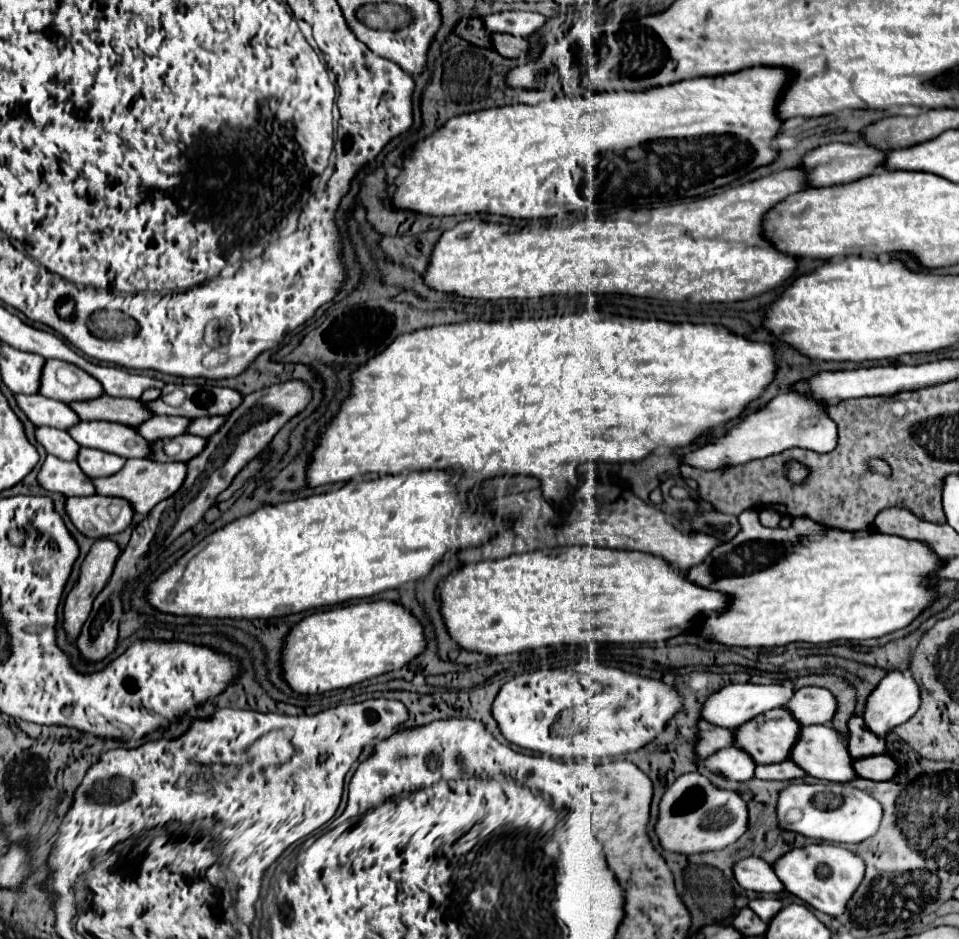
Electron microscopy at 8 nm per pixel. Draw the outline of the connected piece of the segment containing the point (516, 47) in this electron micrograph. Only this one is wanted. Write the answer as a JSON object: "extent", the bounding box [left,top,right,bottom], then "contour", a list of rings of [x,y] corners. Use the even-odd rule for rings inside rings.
{"extent":[490,33,530,58],"contour":[[[493,33],[490,37],[494,49],[506,58],[524,56],[530,50],[529,42],[523,38],[503,33]]]}

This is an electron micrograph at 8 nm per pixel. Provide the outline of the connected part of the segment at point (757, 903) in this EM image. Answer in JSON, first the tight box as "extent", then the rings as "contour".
{"extent":[749,898,783,922],"contour":[[[755,898],[749,902],[749,908],[765,922],[769,922],[769,918],[783,908],[783,902],[781,900],[775,900],[775,898]]]}

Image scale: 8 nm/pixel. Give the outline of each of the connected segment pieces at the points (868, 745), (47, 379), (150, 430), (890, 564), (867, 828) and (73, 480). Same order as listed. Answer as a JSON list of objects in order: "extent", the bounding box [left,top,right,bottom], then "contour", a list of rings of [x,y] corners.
[{"extent":[849,716,885,758],"contour":[[[853,716],[849,720],[849,754],[851,758],[863,758],[863,756],[871,756],[871,754],[883,754],[885,752],[885,742],[881,742],[881,738],[877,738],[861,720],[861,716]]]},{"extent":[41,360,103,402],"contour":[[[47,360],[41,372],[41,394],[59,402],[73,402],[73,400],[91,400],[103,394],[101,384],[81,372],[75,364],[63,360]]]},{"extent":[137,416,189,442],"contour":[[[151,416],[149,420],[145,420],[145,424],[137,426],[137,434],[141,434],[149,442],[165,440],[185,434],[187,424],[189,418],[181,418],[181,416]]]},{"extent":[685,510,943,648],"contour":[[[745,510],[739,516],[741,522],[741,532],[725,542],[719,544],[701,564],[689,568],[685,572],[687,580],[701,586],[701,588],[709,588],[709,590],[719,590],[723,594],[729,596],[729,608],[721,614],[713,614],[709,616],[703,626],[701,626],[701,636],[705,640],[723,644],[723,646],[741,646],[741,648],[775,648],[775,646],[787,646],[793,642],[809,642],[809,644],[825,644],[825,642],[835,642],[835,640],[863,640],[863,638],[879,638],[885,636],[889,632],[901,630],[905,626],[909,626],[909,622],[913,622],[933,600],[935,600],[935,590],[931,588],[931,580],[927,578],[927,574],[935,572],[943,560],[939,560],[923,542],[915,542],[915,540],[905,540],[899,536],[887,536],[887,534],[879,534],[873,530],[859,530],[859,532],[847,532],[847,530],[837,530],[837,528],[827,528],[821,526],[809,518],[793,518],[791,528],[765,528],[759,522],[759,512],[757,510]]]},{"extent":[777,784,881,842],"contour":[[[789,784],[779,792],[777,824],[807,838],[827,842],[863,842],[873,836],[881,822],[881,804],[867,792],[849,784]]]},{"extent":[37,456,95,496],"contour":[[[47,456],[39,474],[37,482],[41,488],[49,492],[59,492],[63,496],[91,496],[95,494],[95,488],[91,484],[91,478],[83,474],[79,464],[59,460],[55,456]]]}]

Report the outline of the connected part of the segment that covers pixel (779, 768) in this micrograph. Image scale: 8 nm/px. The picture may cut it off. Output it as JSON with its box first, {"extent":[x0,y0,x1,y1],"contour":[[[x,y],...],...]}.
{"extent":[755,760,807,780],"contour":[[[791,760],[773,764],[773,766],[757,766],[757,772],[755,772],[755,778],[763,778],[763,780],[793,780],[803,776],[807,774]]]}

